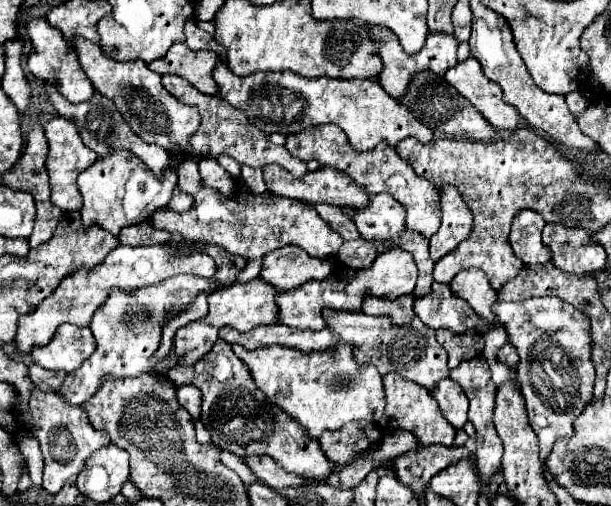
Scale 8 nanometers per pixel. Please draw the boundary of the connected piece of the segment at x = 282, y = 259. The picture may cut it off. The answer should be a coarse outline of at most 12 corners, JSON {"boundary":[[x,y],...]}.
{"boundary":[[300,247],[264,255],[260,279],[290,291],[326,279],[332,259]]}

